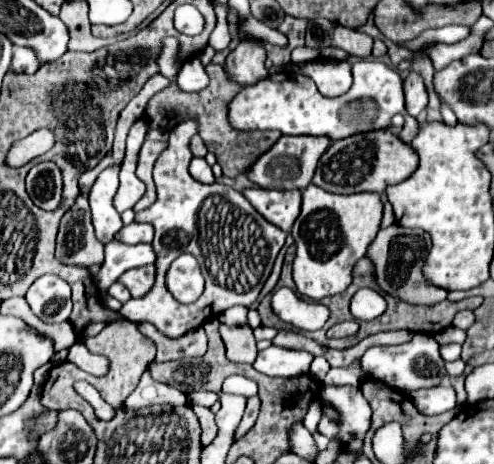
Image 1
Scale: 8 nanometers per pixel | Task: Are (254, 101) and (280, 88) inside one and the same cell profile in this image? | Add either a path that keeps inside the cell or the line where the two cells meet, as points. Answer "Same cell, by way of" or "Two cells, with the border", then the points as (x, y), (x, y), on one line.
Same cell, by way of (267, 96)

